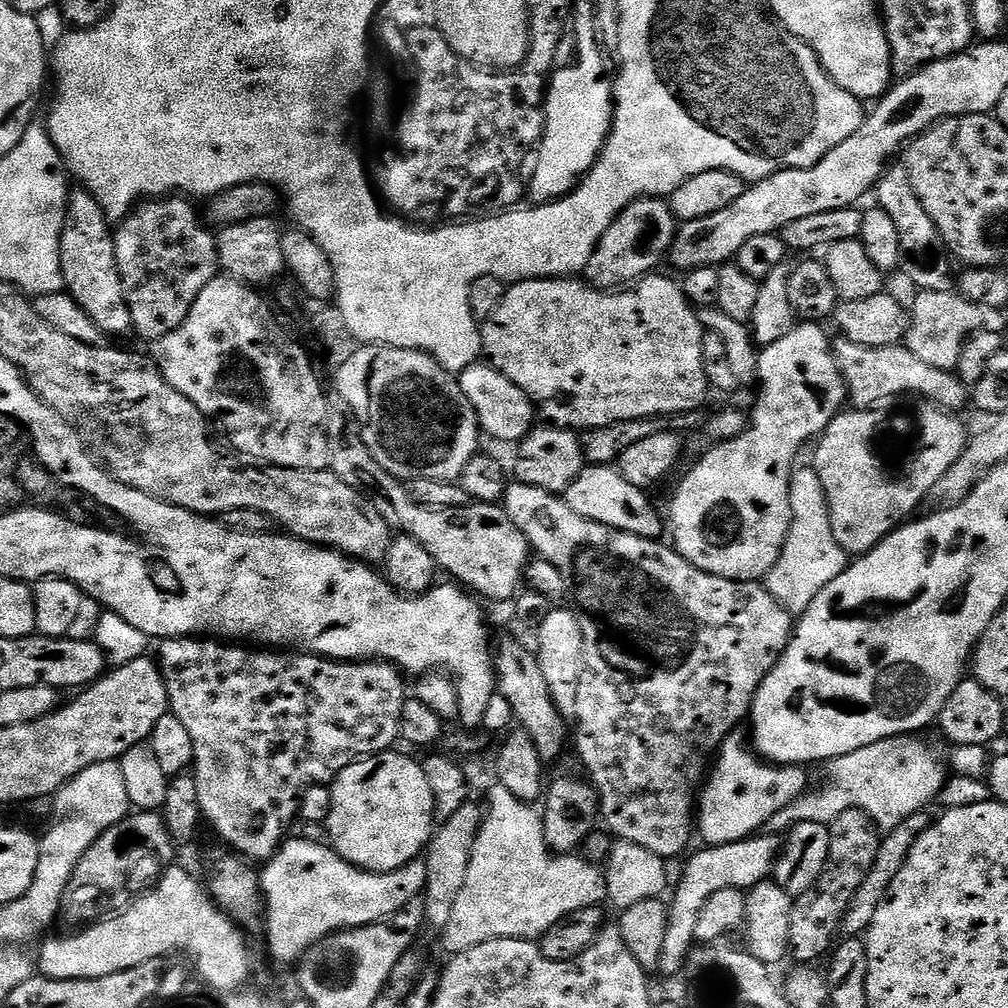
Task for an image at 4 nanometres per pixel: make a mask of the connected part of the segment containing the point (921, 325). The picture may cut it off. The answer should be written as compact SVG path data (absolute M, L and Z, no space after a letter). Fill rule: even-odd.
M956 290L942 293L917 291L915 295L912 308L910 304L906 347L910 354L922 358L922 362L938 370L951 372L958 366L958 358L962 354L965 342L985 327L985 309L970 302Z

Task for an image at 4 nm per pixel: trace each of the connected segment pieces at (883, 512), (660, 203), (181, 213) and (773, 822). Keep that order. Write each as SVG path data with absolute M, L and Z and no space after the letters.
M908 398L903 402L888 402L883 406L841 411L839 416L835 416L828 423L828 429L820 433L814 444L816 453L813 454L810 464L816 469L818 479L822 481L822 490L826 490L826 506L830 510L830 530L834 530L834 538L837 540L838 546L842 546L842 550L847 552L849 557L863 556L876 544L881 544L891 532L895 532L902 523L900 512L914 511L923 502L924 496L926 500L932 487L942 478L942 474L946 474L946 470L950 470L950 466L954 466L954 462L958 462L958 458L962 458L970 439L970 432L964 429L963 422L956 416L959 415L953 414L949 409L938 407L931 400Z
M643 196L626 210L622 210L616 221L602 234L586 269L587 283L601 290L620 290L635 285L636 281L655 273L660 263L672 251L678 221L670 210L667 199L659 196Z
M169 194L163 198L148 198L137 203L132 211L119 221L115 229L116 257L118 258L120 277L128 305L132 311L132 323L135 331L141 332L148 342L162 338L182 322L190 314L194 302L202 290L221 271L216 245L217 233L206 223L205 217L195 208L191 199L180 194Z
M916 734L891 736L882 742L862 746L862 750L854 750L854 754L842 754L827 761L828 777L824 785L817 792L805 792L793 804L778 810L778 814L768 820L767 831L784 834L798 822L830 825L838 814L855 808L867 812L881 833L894 830L894 826L906 822L910 814L925 811L929 807L927 804L939 797L946 781L939 758L920 738Z

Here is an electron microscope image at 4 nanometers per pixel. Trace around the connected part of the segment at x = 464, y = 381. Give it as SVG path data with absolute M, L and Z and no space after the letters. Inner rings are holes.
M477 362L459 373L458 379L462 386L462 394L466 394L470 406L474 406L485 437L493 436L504 444L516 446L532 431L538 420L537 409L524 391L514 386L510 378L506 378L506 374L502 374L487 362Z

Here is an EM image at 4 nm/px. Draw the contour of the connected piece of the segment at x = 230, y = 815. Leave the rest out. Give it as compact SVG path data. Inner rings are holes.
M173 636L170 640L160 640L158 646L160 646L161 656L158 663L164 671L164 680L168 683L171 715L179 720L182 726L186 726L186 730L190 730L190 734L196 740L194 775L200 791L200 805L204 810L204 820L212 823L213 830L225 840L221 841L233 853L249 861L268 862L280 852L289 835L287 832L292 828L292 823L295 822L296 816L298 820L301 815L302 801L309 790L317 786L331 785L342 770L346 770L357 760L395 749L401 739L400 727L404 705L410 696L410 688L404 685L405 673L394 664L377 659L367 662L327 660L324 656L314 656L310 652L295 650L253 650L236 642L221 642L216 638L190 636Z

